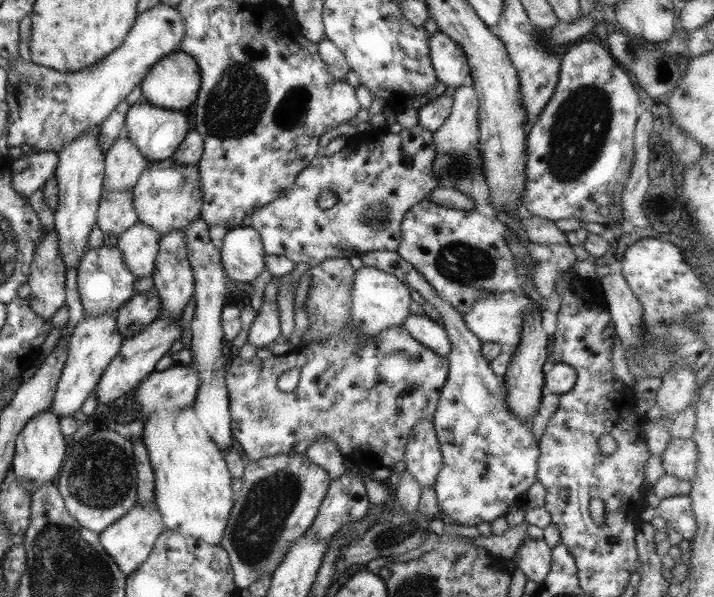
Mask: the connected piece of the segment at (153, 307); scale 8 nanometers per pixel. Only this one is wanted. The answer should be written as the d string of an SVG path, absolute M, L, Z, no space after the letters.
M154 289L131 295L115 312L118 333L126 339L143 330L160 316L159 305L159 297Z

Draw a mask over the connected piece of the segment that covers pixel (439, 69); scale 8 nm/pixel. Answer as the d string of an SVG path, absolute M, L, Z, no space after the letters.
M437 30L430 35L428 51L435 78L445 86L456 88L469 75L463 51L442 32Z

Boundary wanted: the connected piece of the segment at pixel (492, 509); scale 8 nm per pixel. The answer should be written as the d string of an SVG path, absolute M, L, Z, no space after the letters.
M373 251L360 256L363 267L373 267L391 274L403 283L414 288L423 298L435 307L442 319L442 327L450 342L451 352L447 354L448 372L446 382L440 391L439 401L432 419L433 431L437 436L439 450L442 456L442 467L439 470L433 491L440 508L441 517L447 515L455 523L465 526L476 526L490 523L494 518L505 516L507 508L524 507L525 494L535 481L536 462L539 456L538 444L531 435L531 428L507 409L505 403L505 388L499 384L495 374L490 370L487 360L480 352L481 341L465 326L461 315L441 300L435 291L416 273L405 261L401 260L395 251Z

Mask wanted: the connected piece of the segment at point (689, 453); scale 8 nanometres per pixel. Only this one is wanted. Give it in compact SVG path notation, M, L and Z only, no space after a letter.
M670 438L668 446L660 456L665 474L671 474L686 481L695 476L698 452L693 440Z

